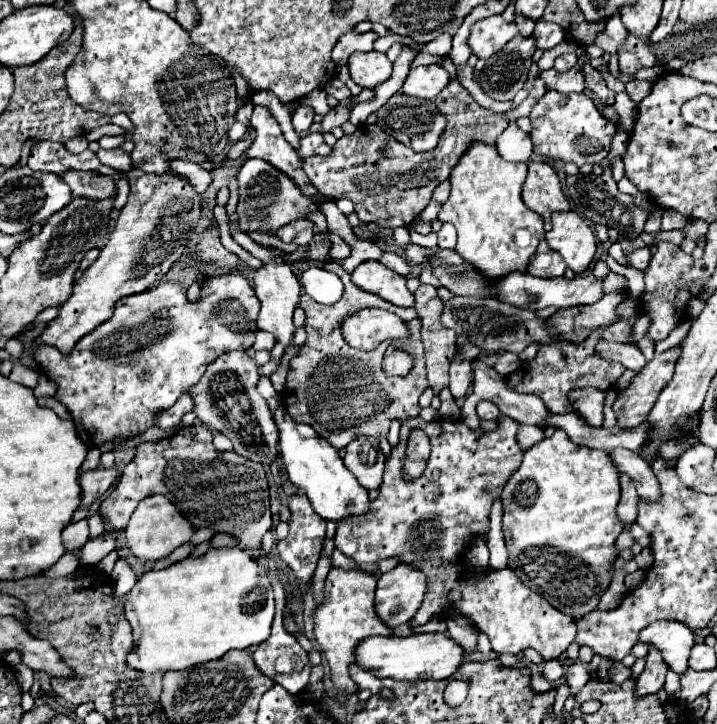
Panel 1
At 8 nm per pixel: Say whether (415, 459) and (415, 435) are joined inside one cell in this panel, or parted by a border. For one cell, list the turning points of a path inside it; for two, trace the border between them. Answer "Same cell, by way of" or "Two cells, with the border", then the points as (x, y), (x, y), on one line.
Same cell, by way of (413, 454)

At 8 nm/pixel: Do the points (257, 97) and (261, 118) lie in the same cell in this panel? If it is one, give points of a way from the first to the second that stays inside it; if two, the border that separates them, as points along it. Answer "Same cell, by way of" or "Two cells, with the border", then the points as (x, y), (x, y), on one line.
Two cells, with the border (255, 105), (264, 106), (272, 114), (280, 125), (284, 138), (296, 149)

